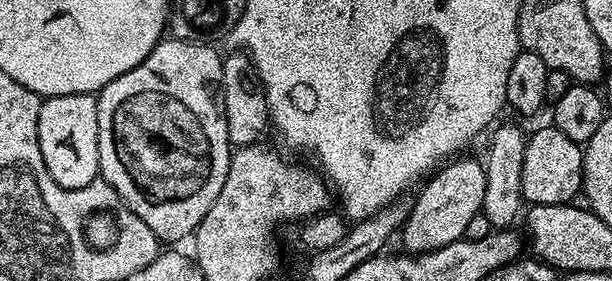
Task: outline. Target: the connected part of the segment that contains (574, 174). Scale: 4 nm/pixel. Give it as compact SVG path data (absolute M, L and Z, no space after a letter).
M551 125L540 127L527 136L525 157L522 161L521 193L528 205L568 205L575 195L581 194L584 185L584 148L570 141L566 133Z

